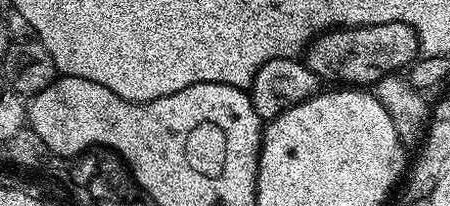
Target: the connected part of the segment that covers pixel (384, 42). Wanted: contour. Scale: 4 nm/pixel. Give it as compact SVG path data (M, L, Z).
M384 22L359 28L331 28L314 37L304 49L304 63L310 67L312 74L319 76L321 72L331 72L332 81L342 86L372 86L380 78L409 69L419 56L416 32L404 22Z

